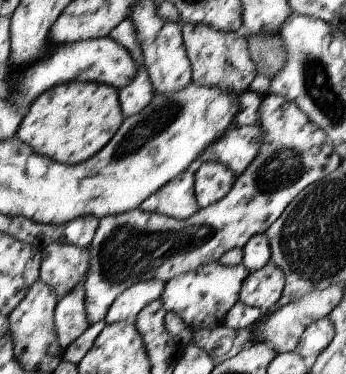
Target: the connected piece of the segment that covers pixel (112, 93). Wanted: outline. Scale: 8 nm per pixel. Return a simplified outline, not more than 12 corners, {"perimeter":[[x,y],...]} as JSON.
{"perimeter":[[69,81],[41,92],[16,136],[75,165],[123,123],[118,89]]}

